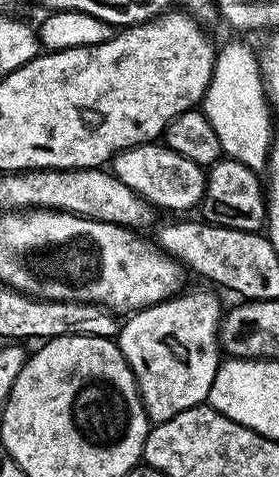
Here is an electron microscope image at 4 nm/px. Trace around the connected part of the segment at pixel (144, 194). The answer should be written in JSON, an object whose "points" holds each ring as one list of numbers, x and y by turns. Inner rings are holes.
{"points":[[162,142,142,143,124,151,118,151,109,164,112,175,116,175,121,185,129,185,145,202,156,209,167,211,192,211,198,208,203,199,207,184,207,171,198,167,189,157,173,153]]}

